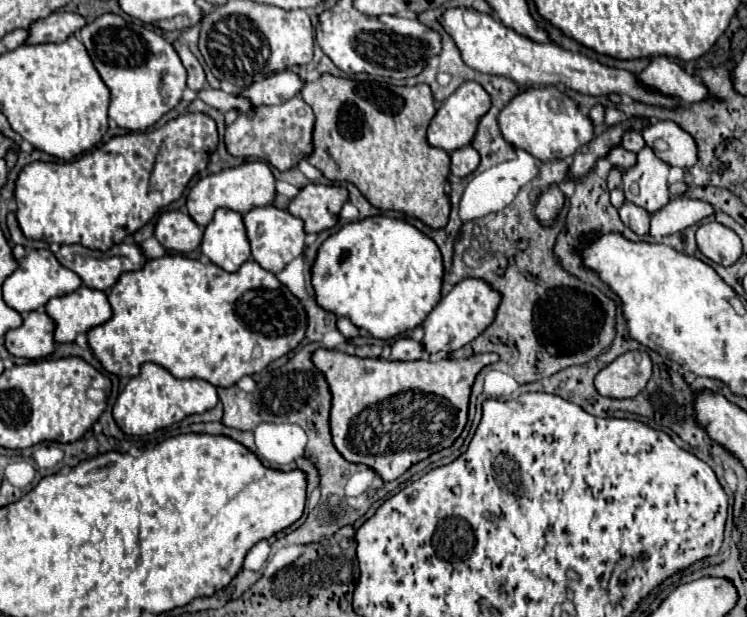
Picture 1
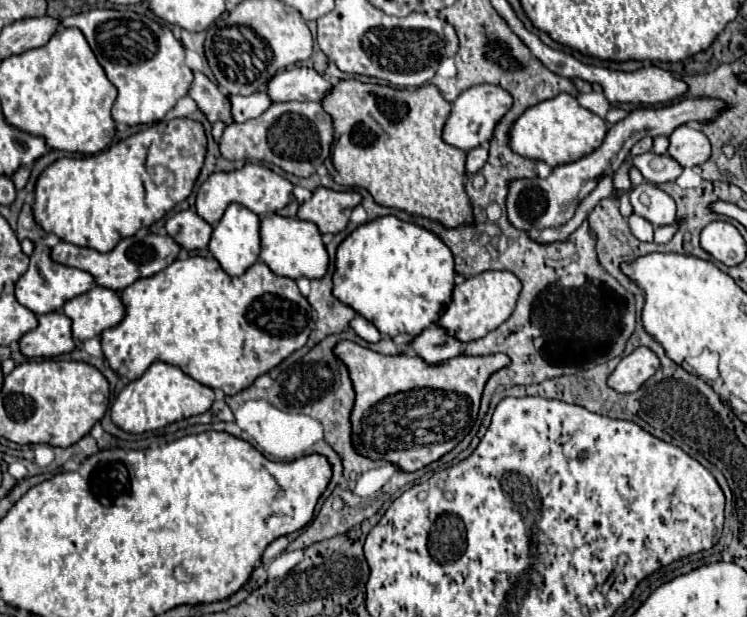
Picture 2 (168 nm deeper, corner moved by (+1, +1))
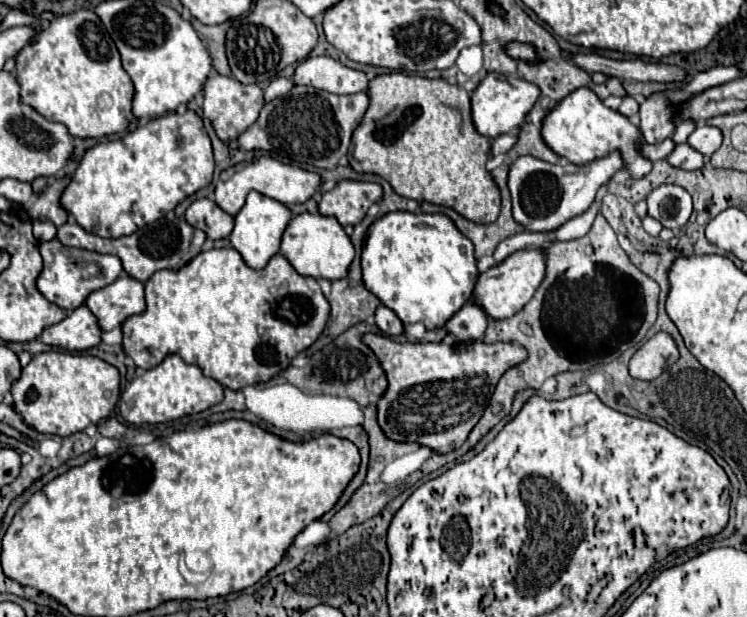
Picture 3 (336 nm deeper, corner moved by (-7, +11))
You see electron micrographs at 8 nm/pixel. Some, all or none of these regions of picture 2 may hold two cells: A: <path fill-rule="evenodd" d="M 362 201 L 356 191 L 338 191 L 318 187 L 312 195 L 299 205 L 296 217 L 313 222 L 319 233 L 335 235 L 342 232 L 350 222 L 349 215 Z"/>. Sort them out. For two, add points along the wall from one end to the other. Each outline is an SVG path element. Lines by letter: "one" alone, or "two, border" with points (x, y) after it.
A: one

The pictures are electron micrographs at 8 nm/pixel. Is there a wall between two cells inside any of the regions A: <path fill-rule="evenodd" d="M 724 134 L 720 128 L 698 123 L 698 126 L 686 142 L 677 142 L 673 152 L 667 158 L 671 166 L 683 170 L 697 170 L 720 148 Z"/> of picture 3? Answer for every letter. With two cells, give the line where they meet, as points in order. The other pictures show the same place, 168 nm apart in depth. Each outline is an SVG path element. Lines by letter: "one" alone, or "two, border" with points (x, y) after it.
A: two, border (685, 142), (694, 147), (707, 159)

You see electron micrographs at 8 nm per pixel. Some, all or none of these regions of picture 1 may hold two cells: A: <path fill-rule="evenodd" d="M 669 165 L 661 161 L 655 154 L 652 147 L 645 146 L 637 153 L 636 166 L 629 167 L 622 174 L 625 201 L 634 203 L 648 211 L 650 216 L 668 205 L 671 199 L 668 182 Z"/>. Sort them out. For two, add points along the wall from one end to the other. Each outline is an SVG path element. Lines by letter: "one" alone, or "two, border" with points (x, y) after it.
A: one

